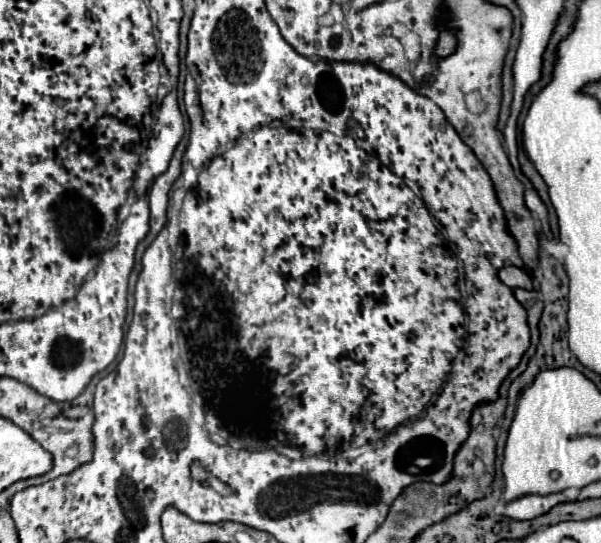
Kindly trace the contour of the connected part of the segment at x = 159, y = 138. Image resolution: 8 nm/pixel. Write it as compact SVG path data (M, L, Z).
M169 95L160 104L157 125L153 129L153 137L145 151L146 162L153 176L159 176L167 170L173 151L185 133L183 115L179 111L177 97Z

